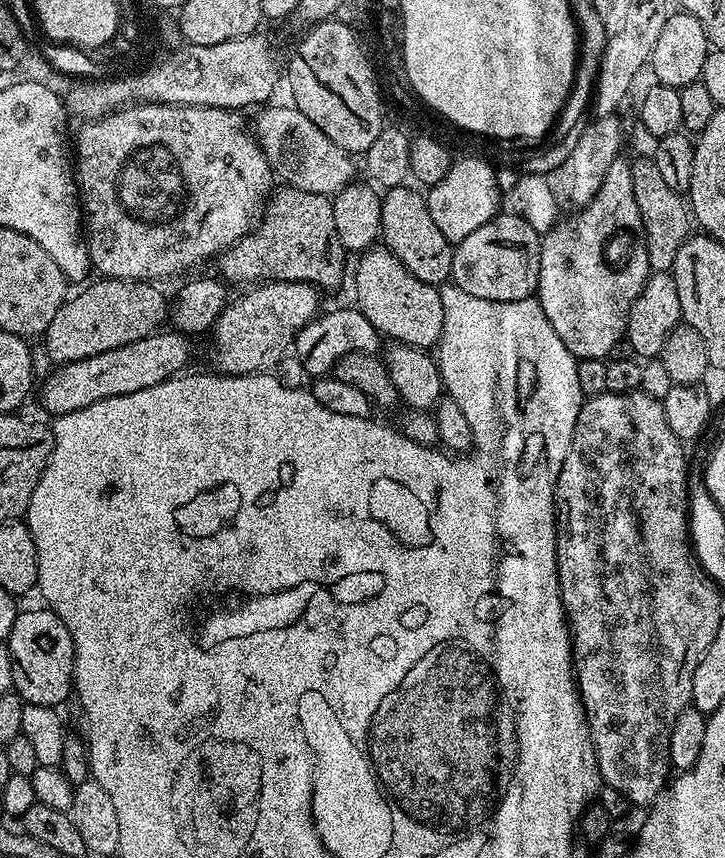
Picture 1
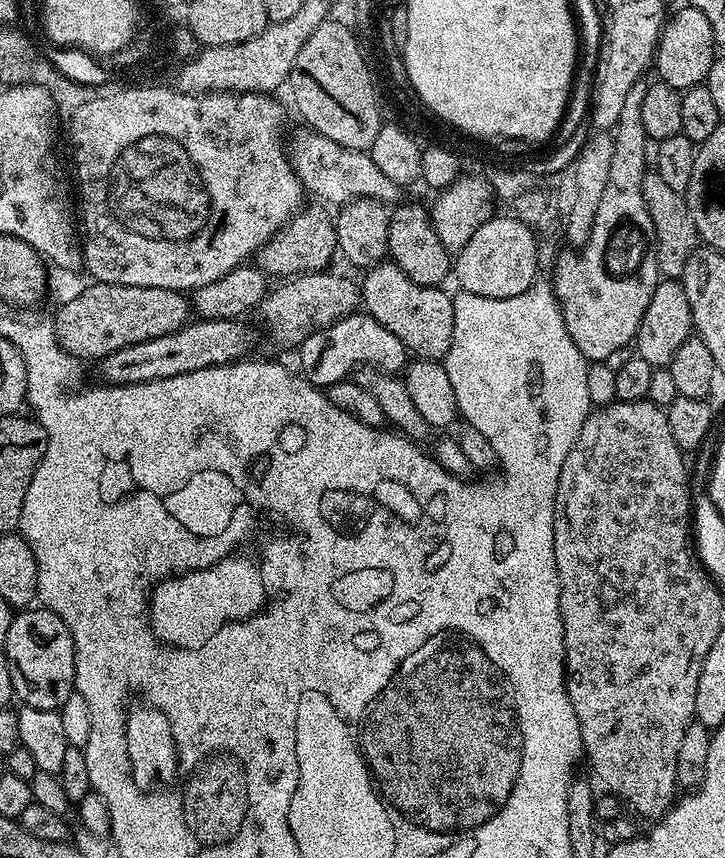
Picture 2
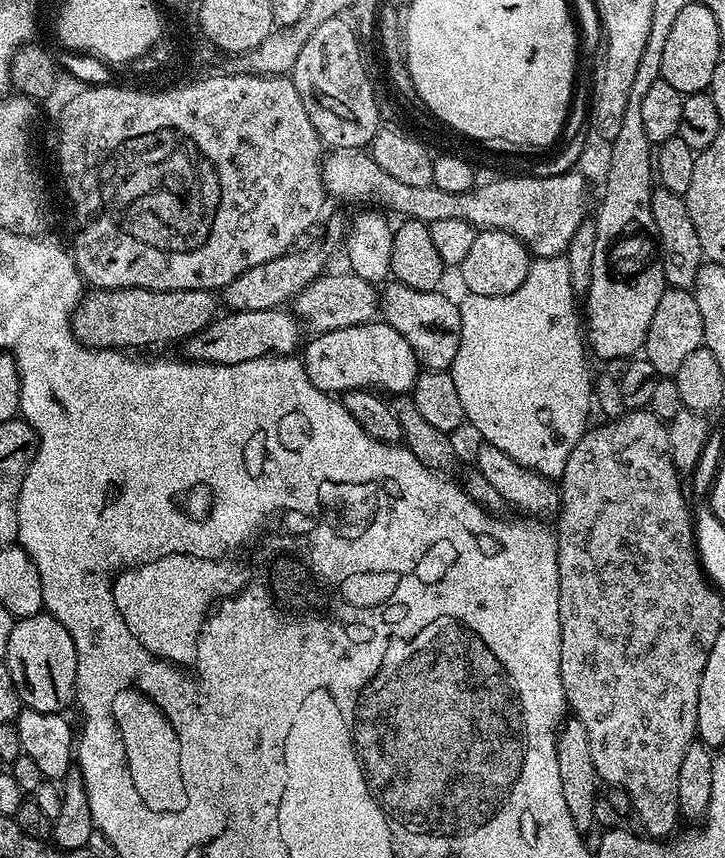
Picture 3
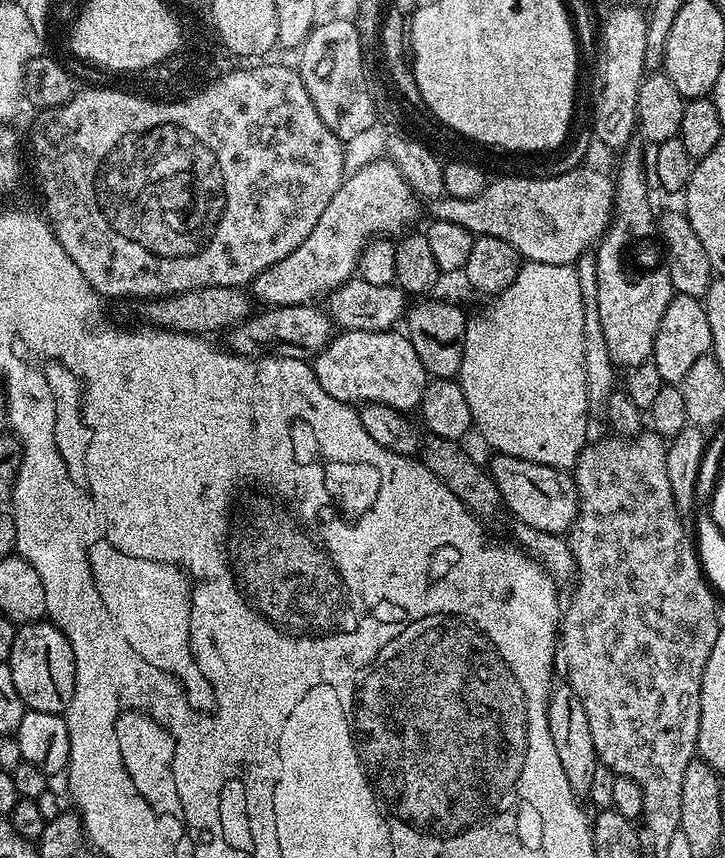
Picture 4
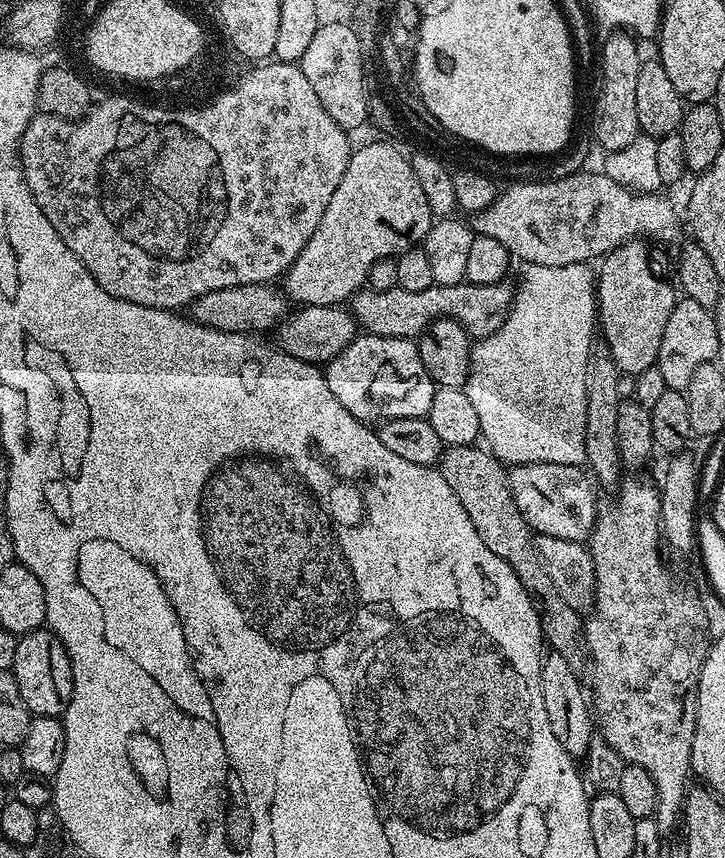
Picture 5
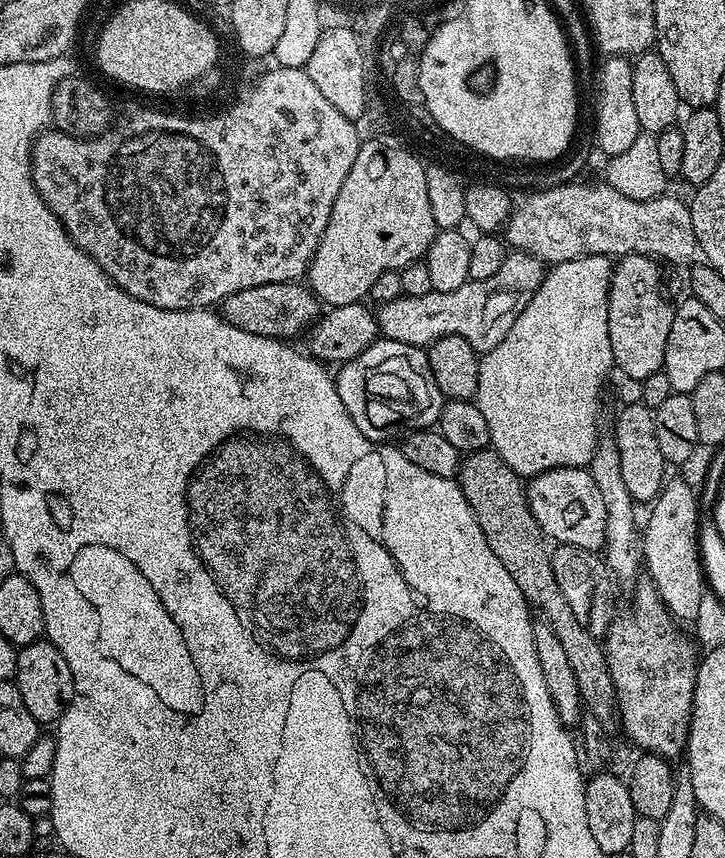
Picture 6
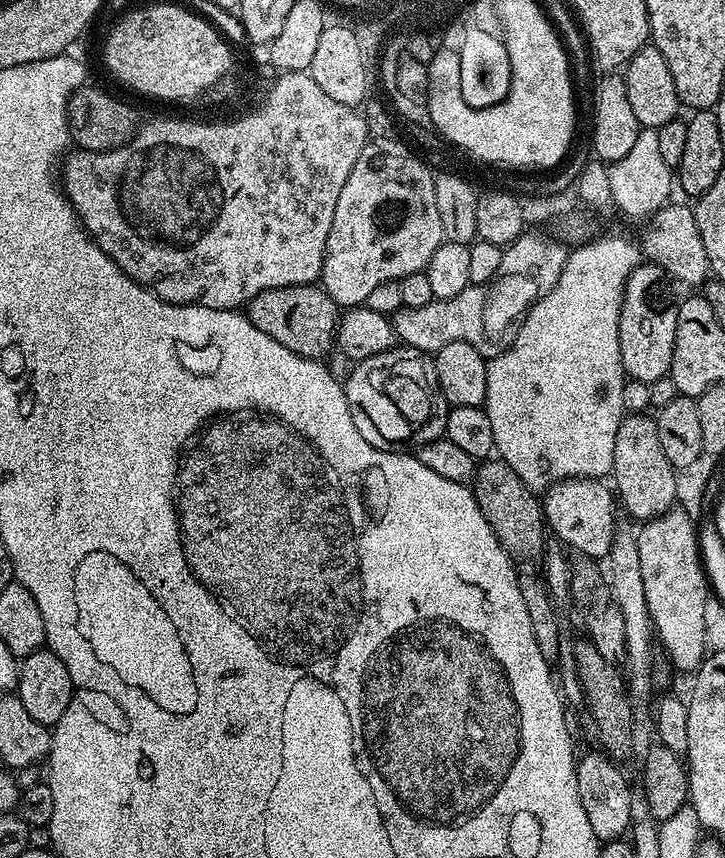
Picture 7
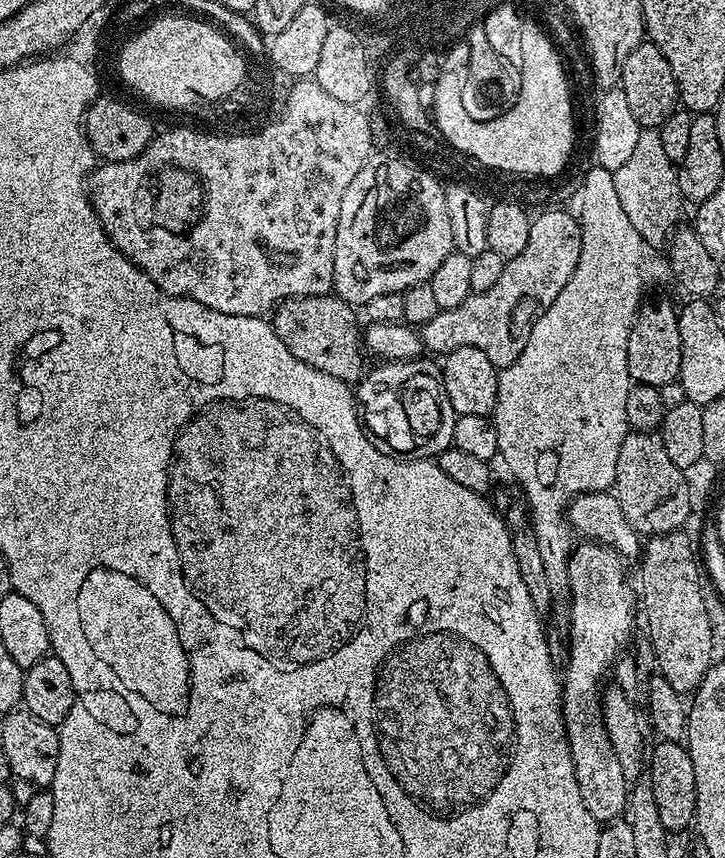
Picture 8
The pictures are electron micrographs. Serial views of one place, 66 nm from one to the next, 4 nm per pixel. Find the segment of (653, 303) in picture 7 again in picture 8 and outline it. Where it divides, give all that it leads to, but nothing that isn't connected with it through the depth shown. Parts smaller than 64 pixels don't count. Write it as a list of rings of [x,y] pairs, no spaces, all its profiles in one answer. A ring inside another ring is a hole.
[[[652,296],[640,301],[640,311],[626,346],[626,362],[633,381],[661,388],[680,379],[682,338],[678,334],[678,308],[664,296]]]

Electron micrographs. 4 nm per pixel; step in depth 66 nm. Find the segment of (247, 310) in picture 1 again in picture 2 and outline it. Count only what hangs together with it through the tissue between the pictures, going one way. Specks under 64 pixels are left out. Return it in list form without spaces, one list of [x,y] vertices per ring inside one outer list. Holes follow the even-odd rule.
[[[333,270],[309,272],[303,276],[293,276],[271,289],[258,309],[260,320],[268,331],[268,340],[276,348],[299,349],[300,343],[311,332],[322,330],[343,316],[351,316],[361,307],[361,285],[348,276],[339,276]]]

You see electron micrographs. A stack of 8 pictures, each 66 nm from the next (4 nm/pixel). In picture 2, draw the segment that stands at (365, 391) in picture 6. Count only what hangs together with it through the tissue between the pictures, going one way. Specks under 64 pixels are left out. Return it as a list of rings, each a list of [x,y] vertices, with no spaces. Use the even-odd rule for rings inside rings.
[[[357,310],[351,316],[343,316],[338,322],[317,332],[311,332],[298,349],[300,368],[304,379],[321,390],[327,390],[334,382],[347,380],[357,368],[365,366],[379,368],[380,371],[396,374],[409,363],[410,353],[403,342],[394,338],[382,322],[373,316]]]

